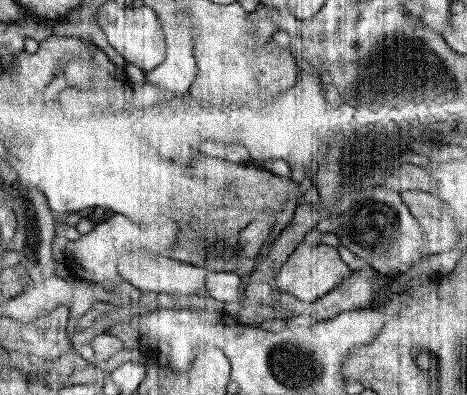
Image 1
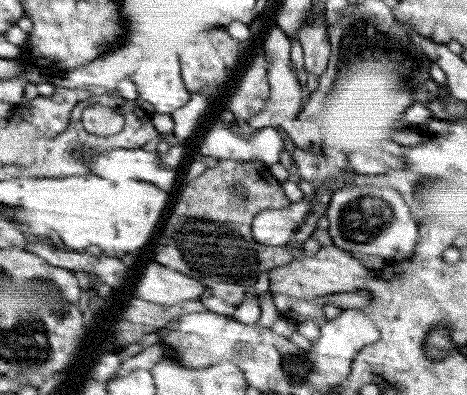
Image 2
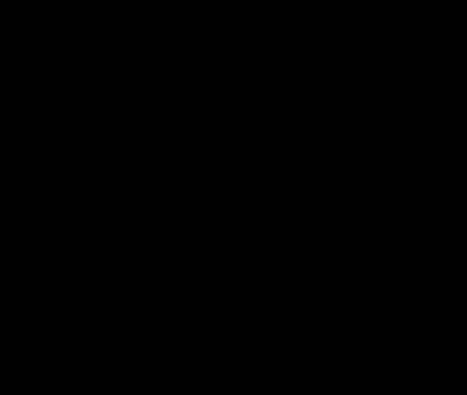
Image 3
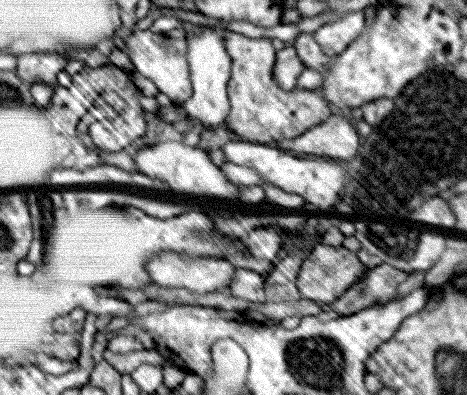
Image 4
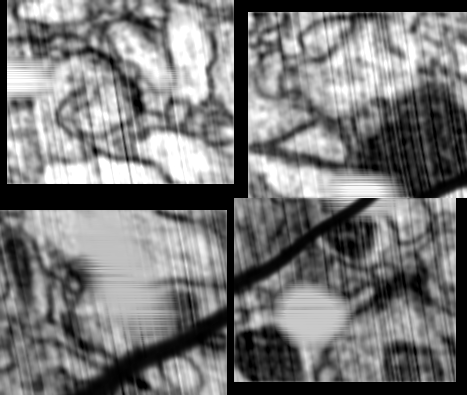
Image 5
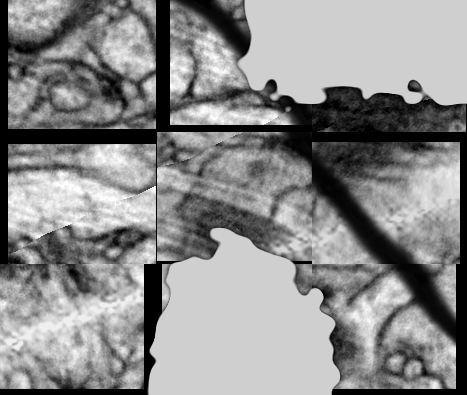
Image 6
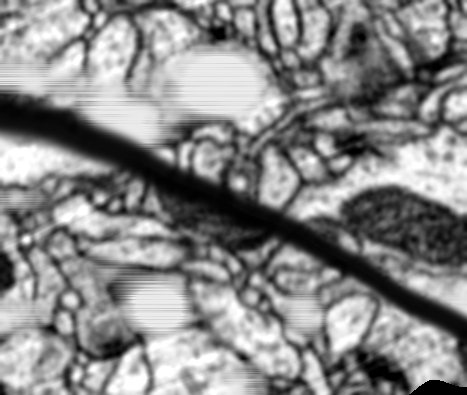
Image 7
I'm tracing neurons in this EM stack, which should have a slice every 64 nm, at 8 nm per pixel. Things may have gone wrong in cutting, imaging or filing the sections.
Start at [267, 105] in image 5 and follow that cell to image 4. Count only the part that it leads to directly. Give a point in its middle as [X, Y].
[260, 112]

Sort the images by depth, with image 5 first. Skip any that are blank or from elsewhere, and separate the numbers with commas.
5, 4, 1, 6, 2, 7

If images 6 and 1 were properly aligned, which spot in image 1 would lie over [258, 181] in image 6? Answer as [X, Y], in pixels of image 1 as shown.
[234, 195]

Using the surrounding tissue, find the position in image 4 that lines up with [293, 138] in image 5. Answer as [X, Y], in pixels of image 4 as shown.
[304, 136]

